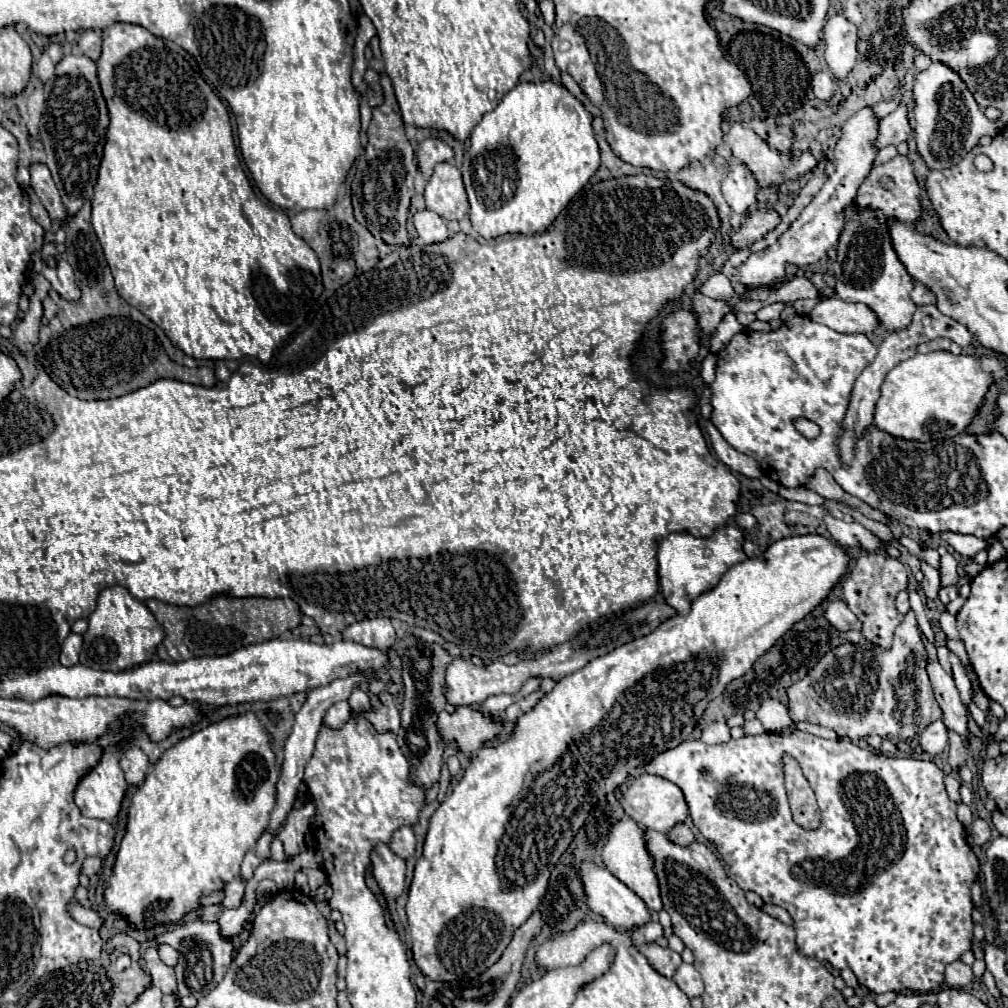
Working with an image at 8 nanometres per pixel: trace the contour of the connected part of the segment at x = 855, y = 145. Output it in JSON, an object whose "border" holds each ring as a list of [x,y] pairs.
{"border":[[[862,107],[840,127],[842,135],[836,141],[834,155],[832,155],[832,163],[834,163],[836,171],[826,179],[820,193],[812,199],[812,203],[808,207],[804,207],[800,217],[788,227],[788,231],[784,235],[780,235],[780,239],[774,245],[766,247],[764,251],[752,253],[750,259],[740,265],[738,271],[740,271],[740,281],[744,285],[772,287],[772,283],[786,273],[788,263],[794,263],[798,267],[812,265],[812,263],[820,261],[822,257],[826,257],[828,249],[832,249],[838,243],[838,237],[840,237],[844,221],[846,221],[844,211],[854,203],[856,191],[862,185],[862,181],[866,179],[866,175],[870,173],[872,163],[878,155],[878,149],[874,147],[874,141],[878,135],[878,123],[880,121],[874,115],[874,109]]]}

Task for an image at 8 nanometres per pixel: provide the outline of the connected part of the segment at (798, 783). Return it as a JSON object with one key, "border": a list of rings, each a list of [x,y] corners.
{"border":[[[784,755],[784,773],[786,773],[786,791],[794,821],[806,829],[816,829],[820,825],[820,811],[816,805],[814,791],[806,781],[798,763],[792,757]]]}

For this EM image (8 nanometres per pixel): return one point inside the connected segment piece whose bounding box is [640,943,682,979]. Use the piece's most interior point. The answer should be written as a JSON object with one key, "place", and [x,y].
{"place":[665,961]}

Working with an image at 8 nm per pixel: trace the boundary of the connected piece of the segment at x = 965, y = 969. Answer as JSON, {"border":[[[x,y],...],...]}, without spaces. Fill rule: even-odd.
{"border":[[[954,961],[946,967],[944,981],[946,981],[946,985],[950,985],[954,989],[964,989],[972,981],[972,967],[962,961]]]}

